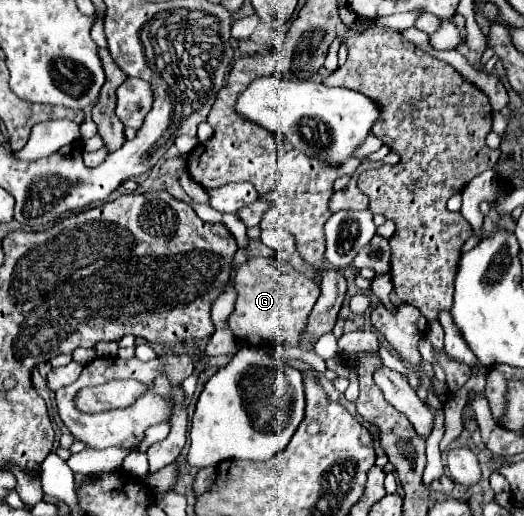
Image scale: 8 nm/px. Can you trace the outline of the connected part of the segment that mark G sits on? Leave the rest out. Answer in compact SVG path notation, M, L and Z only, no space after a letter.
M262 256L248 258L242 266L238 266L232 282L238 298L226 326L238 340L248 342L250 346L262 346L264 342L294 346L298 342L306 318L320 296L320 286L316 282L308 282L308 278L296 272L290 262L278 262L276 258Z

